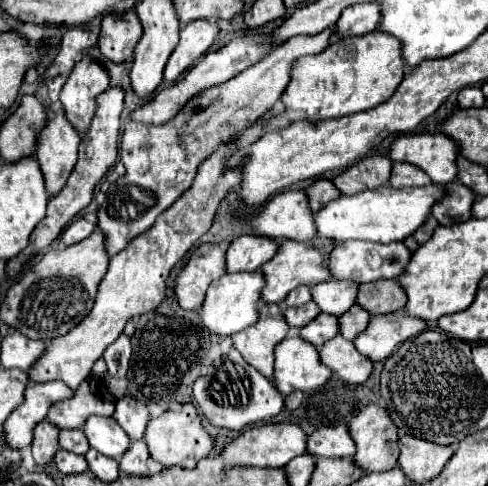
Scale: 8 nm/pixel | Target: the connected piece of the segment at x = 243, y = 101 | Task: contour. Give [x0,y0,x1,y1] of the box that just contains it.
[99,28,333,256]

